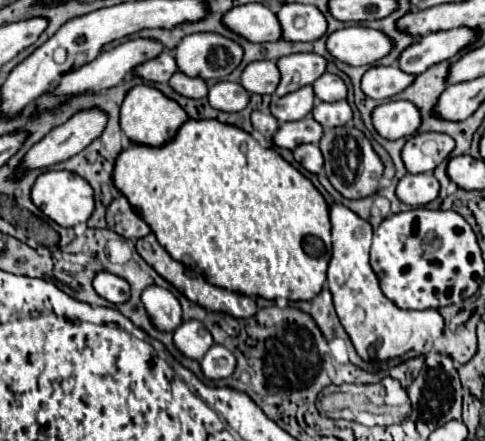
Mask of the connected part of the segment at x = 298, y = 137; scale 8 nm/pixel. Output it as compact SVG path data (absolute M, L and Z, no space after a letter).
M303 117L301 121L289 121L289 123L281 123L277 133L273 135L273 143L281 149L289 149L293 151L297 145L303 143L319 143L323 135L321 125L317 125L317 121L313 121L313 117Z

